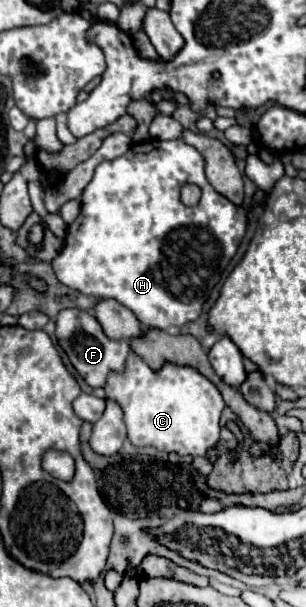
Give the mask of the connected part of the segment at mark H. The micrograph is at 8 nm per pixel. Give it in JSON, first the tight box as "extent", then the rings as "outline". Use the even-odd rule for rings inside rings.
{"extent":[52,138,246,328],"outline":[[[176,138],[176,140],[148,140],[148,142],[142,142],[142,144],[134,144],[126,154],[114,158],[114,160],[106,160],[102,162],[96,172],[94,172],[94,178],[88,182],[88,186],[84,188],[82,196],[80,196],[80,216],[76,220],[76,228],[74,230],[66,230],[66,238],[64,238],[64,248],[60,250],[60,254],[52,260],[52,268],[54,268],[54,274],[56,278],[66,284],[68,288],[80,292],[80,294],[86,294],[86,296],[92,296],[96,300],[104,300],[104,298],[114,298],[118,300],[122,306],[126,306],[128,310],[134,312],[134,316],[142,322],[142,326],[152,326],[152,328],[180,328],[184,326],[186,322],[192,322],[200,316],[202,312],[202,304],[206,302],[206,298],[210,296],[212,288],[218,284],[220,280],[220,272],[228,266],[228,262],[232,260],[232,256],[236,254],[238,250],[238,244],[242,240],[246,232],[246,210],[242,206],[236,206],[232,204],[228,198],[224,198],[222,194],[218,194],[206,180],[206,174],[204,174],[204,158],[202,154],[186,144],[184,140]],[[184,184],[198,184],[202,188],[202,198],[196,206],[188,208],[180,202],[180,188]]]}

